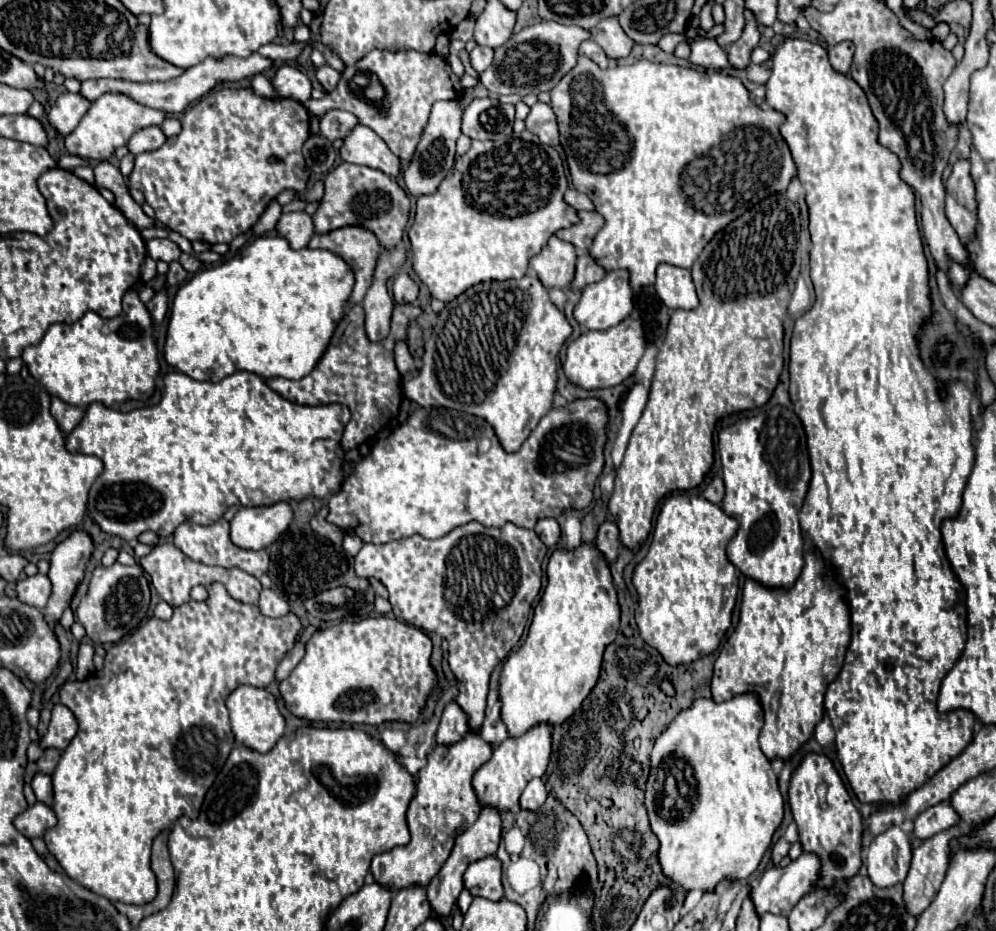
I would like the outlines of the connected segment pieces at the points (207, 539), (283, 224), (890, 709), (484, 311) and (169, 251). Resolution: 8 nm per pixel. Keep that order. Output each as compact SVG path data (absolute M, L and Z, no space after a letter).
M223 517L213 523L213 525L197 525L197 523L181 523L175 533L173 533L173 543L177 549L181 549L189 559L205 563L205 565L219 565L219 567L241 567L243 571L261 577L263 573L267 573L269 567L269 553L265 549L259 551L251 551L251 549L241 549L237 547L231 537L229 537L229 521L225 521Z
M305 211L283 213L275 225L275 231L279 237L287 239L291 249L303 249L313 235L313 219Z
M783 39L783 43L773 51L771 57L771 77L767 79L767 91L765 91L765 103L773 107L775 111L781 111L787 121L781 125L781 135L785 143L791 149L793 161L797 165L797 177L807 193L807 205L809 205L809 231L811 231L811 281L815 285L815 305L803 313L793 327L791 337L791 363L789 363L789 375L791 375L791 401L795 405L795 413L803 421L805 433L807 433L807 447L811 457L811 481L805 495L805 503L799 515L801 527L805 535L813 541L815 549L823 555L823 559L833 567L837 573L837 581L841 587L847 589L847 601L851 609L851 643L843 661L841 673L831 681L825 693L825 709L829 711L829 717L835 727L835 745L837 745L837 757L841 761L841 767L851 783L851 789L855 791L857 799L861 803L899 803L905 795L921 787L927 779L931 779L939 769L943 769L951 759L955 759L959 753L965 751L965 747L973 741L973 727L975 727L975 715L969 709L955 709L947 713L937 711L937 689L941 685L941 679L947 675L947 671L953 667L953 663L959 659L965 639L967 639L967 607L965 607L965 587L953 573L945 547L941 537L941 523L953 515L957 515L961 507L961 495L965 489L965 483L973 469L975 449L973 449L973 427L971 427L971 391L961 381L951 381L947 385L947 399L941 399L937 395L937 389L941 381L933 377L923 363L919 361L917 351L917 329L921 327L921 321L929 315L931 301L929 301L929 271L927 271L927 259L923 255L923 243L917 227L915 217L915 195L911 187L901 179L899 175L899 163L897 155L893 155L889 149L881 147L877 143L877 121L873 119L873 113L869 111L869 103L865 99L865 93L849 75L837 73L829 59L827 51L811 41L803 39Z
M525 275L515 281L487 281L479 283L457 299L453 299L441 313L441 333L433 333L425 343L423 369L417 377L403 383L403 393L421 407L447 407L467 411L483 417L499 437L507 453L515 453L529 433L537 427L543 415L553 407L557 383L557 355L571 335L571 325L565 315L549 301L547 289L535 275Z
M155 237L155 239L145 241L145 245L147 245L149 257L155 259L155 261L167 261L167 263L171 263L171 261L179 259L179 255L181 255L181 249L177 247L177 243L169 241L169 239L157 239Z

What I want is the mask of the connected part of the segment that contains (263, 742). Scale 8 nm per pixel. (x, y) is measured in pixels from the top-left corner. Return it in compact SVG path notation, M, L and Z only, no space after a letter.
M241 685L237 687L225 701L227 709L229 709L229 717L231 717L231 729L235 735L235 743L249 747L257 753L267 753L283 735L285 729L285 719L277 709L277 701L275 697L259 687L251 687L251 685Z

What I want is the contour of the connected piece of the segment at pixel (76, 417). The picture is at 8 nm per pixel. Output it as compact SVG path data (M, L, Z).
M51 397L51 415L55 417L59 429L63 433L69 433L83 419L85 413L81 407L73 407L73 405L63 403L59 397Z

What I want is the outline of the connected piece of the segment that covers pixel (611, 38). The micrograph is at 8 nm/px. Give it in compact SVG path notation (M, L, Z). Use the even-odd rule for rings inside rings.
M607 17L607 19L599 21L599 25L595 27L593 41L599 43L603 47L603 51L605 51L605 55L611 57L611 59L627 57L631 47L633 47L633 41L621 29L617 17Z

